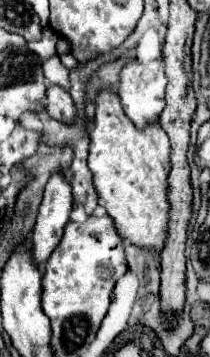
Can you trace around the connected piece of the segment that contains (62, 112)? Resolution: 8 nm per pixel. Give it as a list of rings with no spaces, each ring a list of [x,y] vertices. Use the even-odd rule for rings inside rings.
[[[48,86],[46,90],[46,96],[48,96],[48,114],[56,120],[62,120],[62,122],[72,122],[74,120],[74,114],[76,114],[76,108],[74,108],[74,102],[70,98],[70,94],[60,88],[60,86]]]

